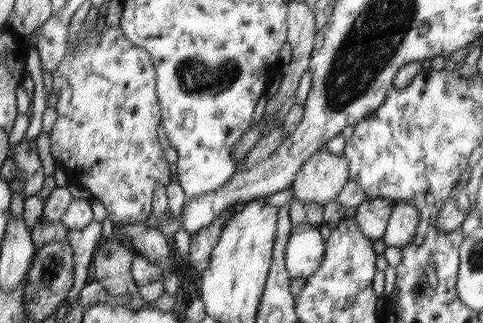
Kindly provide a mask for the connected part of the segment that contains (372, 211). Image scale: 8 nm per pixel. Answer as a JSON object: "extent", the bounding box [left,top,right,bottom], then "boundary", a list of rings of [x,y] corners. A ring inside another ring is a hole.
{"extent":[352,198,393,241],"boundary":[[[367,198],[357,206],[352,218],[360,226],[361,231],[374,241],[383,238],[387,227],[387,220],[391,216],[393,203],[385,198]]]}

